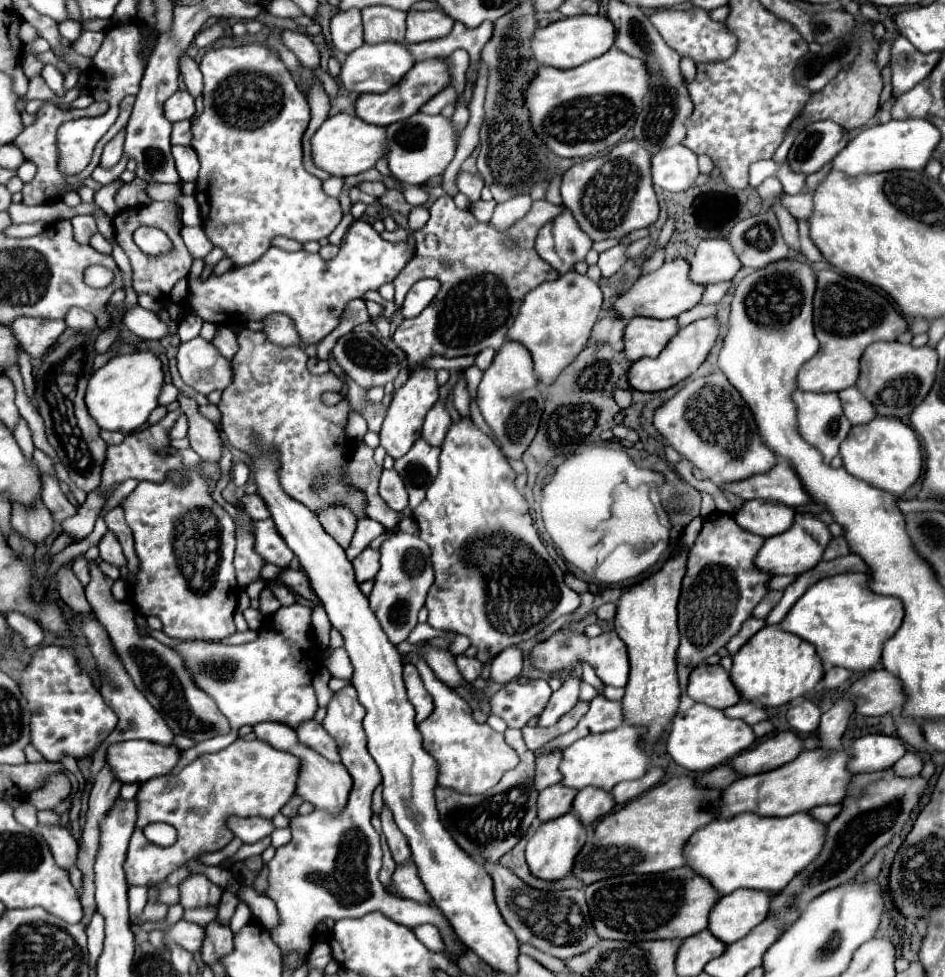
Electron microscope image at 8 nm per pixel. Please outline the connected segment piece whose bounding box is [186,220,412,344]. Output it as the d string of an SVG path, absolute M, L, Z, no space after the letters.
M356 220L356 222L350 226L350 230L348 230L348 234L346 234L346 238L344 238L344 242L342 242L342 246L340 246L340 252L338 252L338 256L336 256L334 260L322 260L320 254L310 254L310 252L304 252L304 250L300 250L300 252L286 252L286 250L280 250L280 248L270 248L260 260L256 260L256 262L252 262L252 264L248 264L248 266L232 268L232 270L228 270L228 272L224 272L224 274L220 274L220 276L214 276L214 274L212 274L212 276L208 276L206 280L202 280L202 278L190 280L190 278L188 278L188 286L190 286L190 290L188 290L188 296L186 296L186 308L188 308L190 312L194 312L198 318L202 318L204 322L212 322L212 324L264 320L264 318L268 318L270 314L286 314L286 316L294 322L294 326L296 326L296 330L298 330L302 342L306 342L306 344L318 344L318 342L320 342L322 338L326 338L334 328L338 328L338 324L340 324L340 320L342 320L342 312L344 312L344 308L346 308L346 304L348 304L350 300L364 298L364 294L366 294L368 290L378 290L382 284L392 282L392 280L400 274L400 270L408 264L410 258L412 258L412 254L410 254L410 244L408 244L408 242L406 242L406 244L398 244L398 246L394 244L394 246L392 246L390 242L382 240L380 234L378 234L368 222L364 222L364 220Z

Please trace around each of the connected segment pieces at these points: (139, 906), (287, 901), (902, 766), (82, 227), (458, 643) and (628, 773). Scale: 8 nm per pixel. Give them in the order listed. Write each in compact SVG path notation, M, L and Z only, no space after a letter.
M130 886L130 890L128 890L130 916L138 916L138 914L144 910L144 906L146 906L146 902L148 902L146 892L148 892L148 888L134 888L134 886Z
M348 684L346 688L334 692L330 704L328 704L328 714L322 722L322 726L326 728L328 734L332 734L332 738L338 742L338 752L342 758L344 768L350 772L354 786L350 790L350 802L346 802L346 810L342 810L342 814L326 814L326 810L314 810L308 816L294 816L290 822L290 830L292 830L292 840L278 848L274 858L266 864L268 868L268 890L266 896L274 900L276 908L278 908L278 916L280 922L274 930L270 930L270 936L274 938L274 942L278 944L282 958L288 954L298 954L302 960L306 960L312 944L308 944L308 938L316 932L318 922L330 918L330 920L342 920L342 918L362 918L368 912L384 912L388 918L392 918L394 922L400 922L404 926L420 926L420 924L434 924L440 934L442 934L442 942L446 952L454 958L460 960L466 954L466 946L458 940L458 936L452 932L450 922L446 922L444 914L436 908L436 906L420 906L418 902L412 900L402 900L402 898L394 898L390 894L386 894L384 886L378 880L378 870L382 866L382 850L380 850L380 838L378 832L372 828L370 818L372 818L372 794L378 788L378 784L382 782L382 774L378 770L378 764L372 760L372 756L366 750L366 734L362 728L362 720L364 720L364 706L358 702L356 690L352 684Z
M906 752L904 758L894 764L894 772L896 772L896 776L916 776L916 774L920 774L922 766L924 766L924 762L918 752Z
M76 216L76 218L72 218L72 226L74 226L74 238L82 246L88 246L92 234L98 232L96 220L92 216Z
M454 634L452 636L454 640L452 640L452 644L450 644L450 652L456 656L456 654L464 654L466 650L468 650L468 646L470 646L470 640L466 638L466 636L460 636L460 634Z
M622 724L620 728L612 732L590 734L586 738L576 740L572 746L568 746L562 752L562 762L560 762L562 780L560 782L576 790L582 790L586 786L594 786L600 790L612 790L618 782L642 778L650 762L650 750L642 750L642 744L640 744L640 738L644 736L642 732L644 730L642 728L638 730L638 726Z

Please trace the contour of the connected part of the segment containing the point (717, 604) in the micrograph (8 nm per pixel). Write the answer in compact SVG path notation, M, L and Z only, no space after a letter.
M712 512L704 518L698 540L688 552L686 576L682 580L682 596L678 602L678 660L686 666L694 668L704 658L724 648L768 592L766 582L770 576L754 566L754 558L762 544L764 538L742 530L732 514Z

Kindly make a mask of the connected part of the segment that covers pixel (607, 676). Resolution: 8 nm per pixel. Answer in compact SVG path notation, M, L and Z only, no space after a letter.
M568 628L556 630L548 640L536 644L530 650L530 662L536 670L542 672L560 672L560 670L574 670L576 664L590 664L596 672L596 676L606 686L626 686L628 682L628 652L626 644L618 638L616 632L604 632L596 638L588 638L586 634L576 634Z

